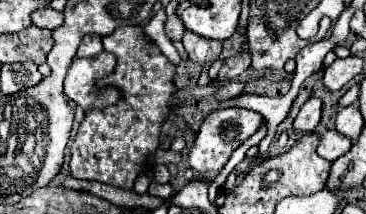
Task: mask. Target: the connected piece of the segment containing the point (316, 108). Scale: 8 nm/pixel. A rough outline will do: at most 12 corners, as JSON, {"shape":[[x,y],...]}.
{"shape":[[310,97],[292,129],[312,133],[322,115],[322,101]]}

